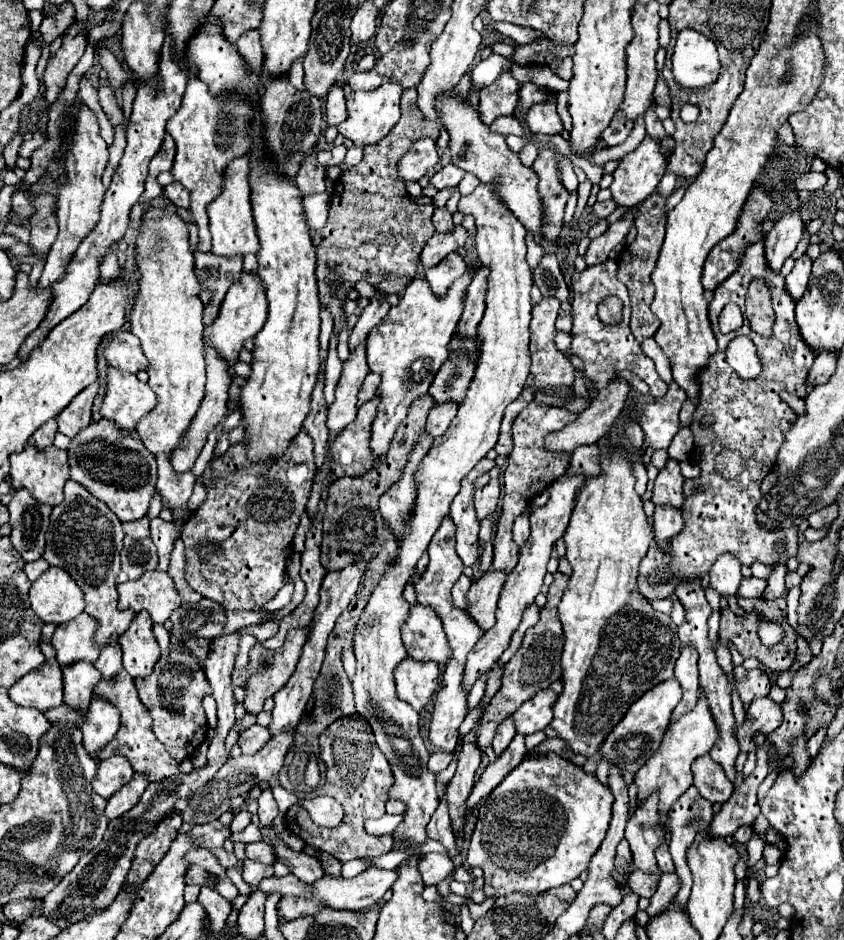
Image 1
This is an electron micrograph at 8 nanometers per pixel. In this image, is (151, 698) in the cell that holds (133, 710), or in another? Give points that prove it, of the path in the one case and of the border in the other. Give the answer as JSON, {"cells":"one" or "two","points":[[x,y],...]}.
{"cells":"two","points":[[134,678],[134,684],[136,684],[138,689],[141,703],[148,708],[152,715],[152,730],[156,734],[157,739],[160,740]]}

